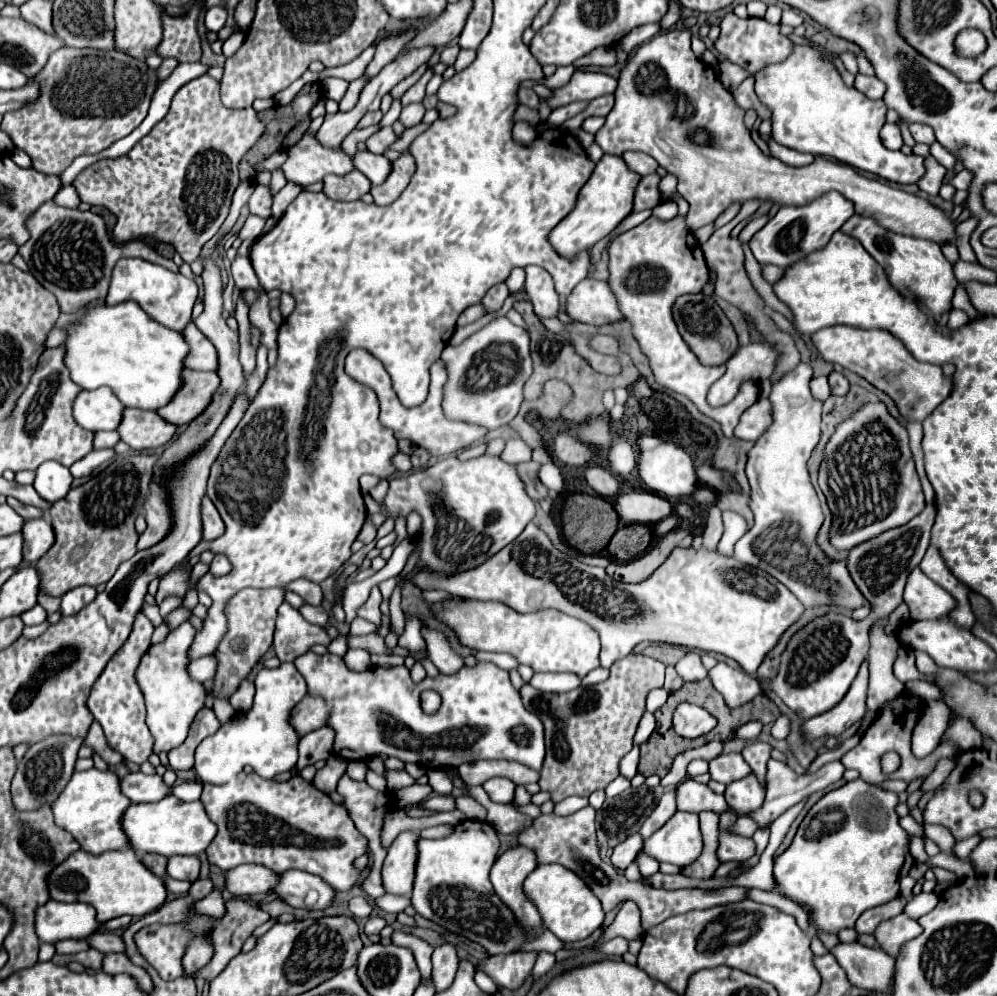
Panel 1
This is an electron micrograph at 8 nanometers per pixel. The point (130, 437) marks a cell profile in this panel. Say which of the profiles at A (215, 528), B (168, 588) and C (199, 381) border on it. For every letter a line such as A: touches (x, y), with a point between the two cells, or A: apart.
A: apart
B: apart
C: touches (166, 419)

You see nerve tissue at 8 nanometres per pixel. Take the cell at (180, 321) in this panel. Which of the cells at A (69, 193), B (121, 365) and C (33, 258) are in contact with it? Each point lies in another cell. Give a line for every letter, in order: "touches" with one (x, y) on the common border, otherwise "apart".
A: apart
B: touches (144, 311)
C: touches (142, 259)

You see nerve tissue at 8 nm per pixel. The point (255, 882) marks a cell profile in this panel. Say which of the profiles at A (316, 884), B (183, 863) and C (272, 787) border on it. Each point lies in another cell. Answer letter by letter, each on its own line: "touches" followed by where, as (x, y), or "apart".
A: touches (277, 882)
B: apart
C: touches (255, 863)

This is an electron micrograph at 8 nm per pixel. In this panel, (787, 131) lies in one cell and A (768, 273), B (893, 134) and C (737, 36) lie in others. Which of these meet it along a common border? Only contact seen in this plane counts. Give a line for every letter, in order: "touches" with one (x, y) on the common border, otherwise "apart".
A: apart
B: touches (883, 143)
C: touches (776, 63)

